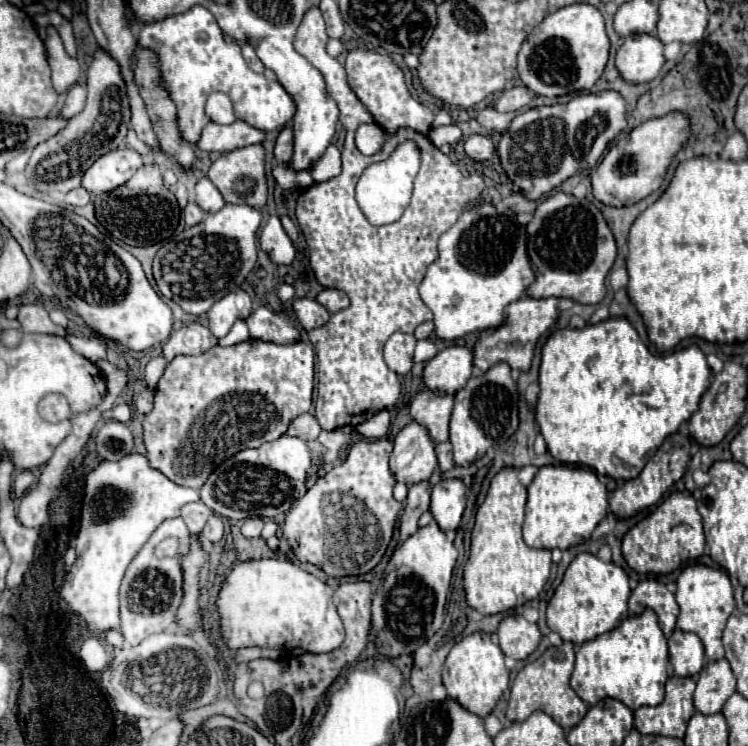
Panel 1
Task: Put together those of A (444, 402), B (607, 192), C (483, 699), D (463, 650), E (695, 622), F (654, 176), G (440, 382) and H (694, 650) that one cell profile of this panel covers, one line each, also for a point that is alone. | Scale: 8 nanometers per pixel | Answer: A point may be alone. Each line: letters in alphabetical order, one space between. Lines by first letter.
A
B F
C D
E
G
H

